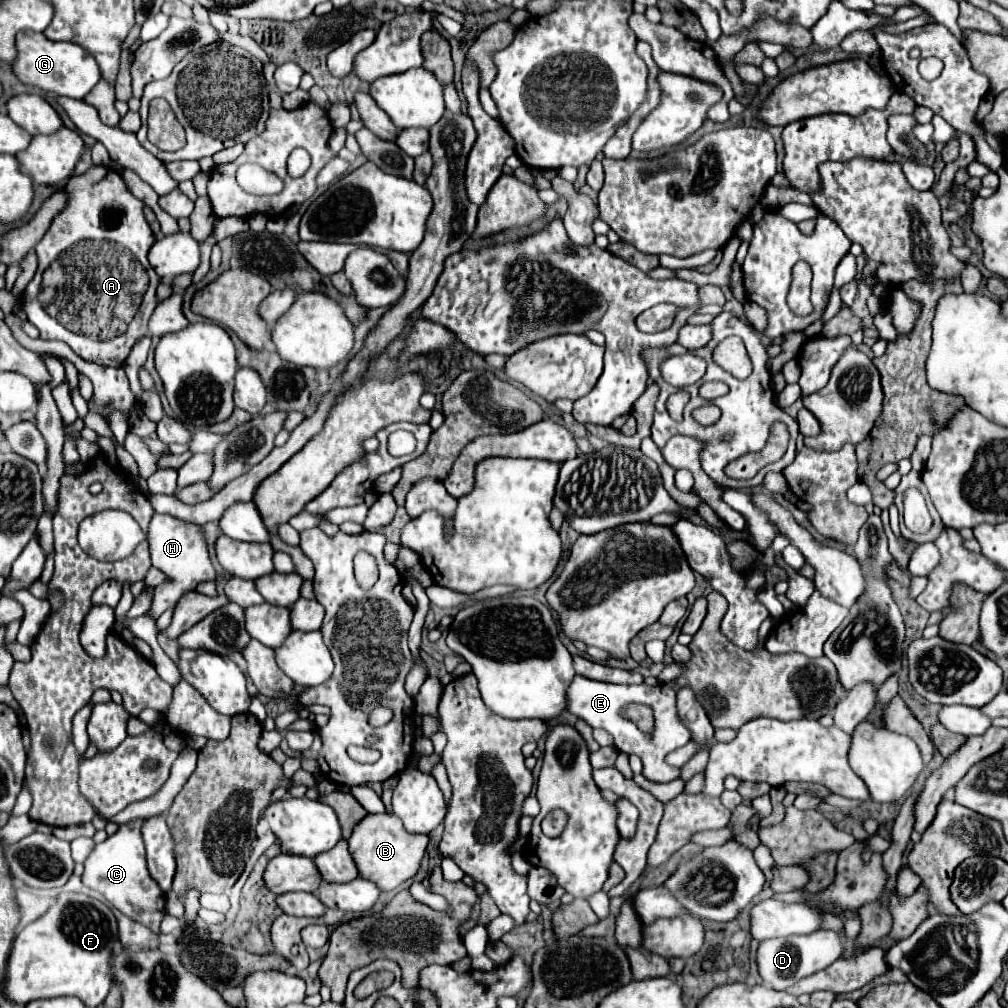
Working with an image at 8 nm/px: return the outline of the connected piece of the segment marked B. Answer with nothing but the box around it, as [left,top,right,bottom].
[350,813,428,891]

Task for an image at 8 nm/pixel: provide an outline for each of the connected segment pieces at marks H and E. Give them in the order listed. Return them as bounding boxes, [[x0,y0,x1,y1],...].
[[148,513,216,617],[568,675,692,783]]

